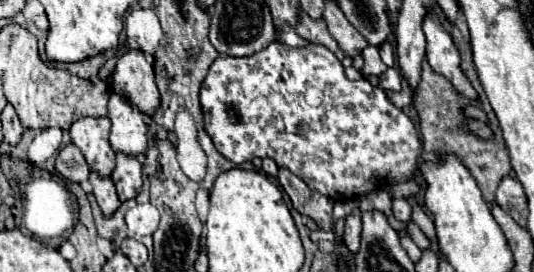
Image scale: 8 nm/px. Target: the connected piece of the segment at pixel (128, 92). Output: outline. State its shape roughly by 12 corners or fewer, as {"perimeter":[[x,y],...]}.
{"perimeter":[[143,51],[117,61],[111,89],[153,115],[161,103]]}

